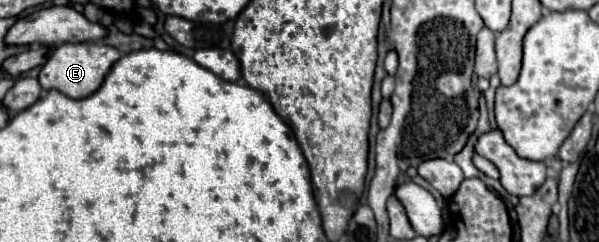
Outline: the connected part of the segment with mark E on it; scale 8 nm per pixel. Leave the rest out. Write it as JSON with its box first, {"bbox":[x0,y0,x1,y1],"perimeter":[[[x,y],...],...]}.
{"bbox":[39,42,121,100],"perimeter":[[[83,42],[83,44],[61,44],[57,46],[45,66],[39,72],[39,82],[45,90],[59,90],[69,98],[81,100],[97,92],[111,70],[111,66],[121,58],[119,50],[107,44],[95,44],[95,42]]]}

